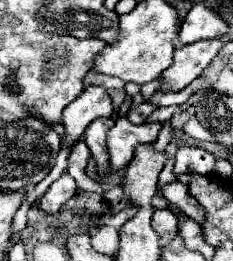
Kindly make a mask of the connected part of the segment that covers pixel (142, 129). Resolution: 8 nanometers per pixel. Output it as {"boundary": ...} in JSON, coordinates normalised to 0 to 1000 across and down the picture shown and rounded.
{"boundary":[[[541,448],[506,456],[498,479],[464,502],[464,533],[455,533],[472,632],[489,648],[549,632],[575,602],[575,563],[601,548],[661,548],[687,494],[695,471],[609,471],[601,487],[575,487]]]}

